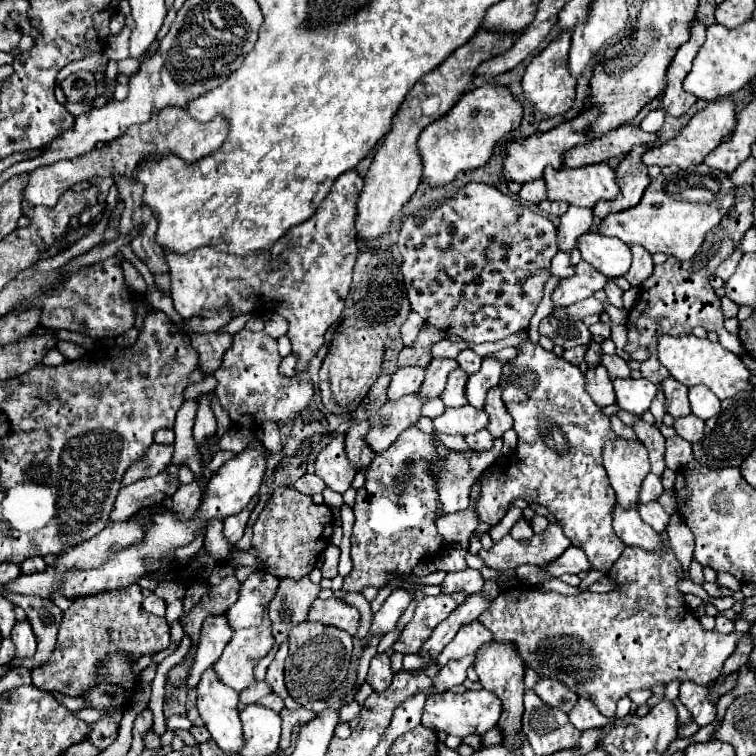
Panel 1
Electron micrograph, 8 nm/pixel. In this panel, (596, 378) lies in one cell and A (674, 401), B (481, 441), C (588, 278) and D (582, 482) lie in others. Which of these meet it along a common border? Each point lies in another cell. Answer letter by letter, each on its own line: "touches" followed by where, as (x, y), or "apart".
A: apart
B: apart
C: apart
D: touches (589, 393)

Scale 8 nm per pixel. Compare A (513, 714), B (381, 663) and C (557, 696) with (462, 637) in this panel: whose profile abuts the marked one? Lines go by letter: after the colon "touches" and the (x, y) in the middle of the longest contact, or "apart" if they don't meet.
A: touches (482, 646)
B: apart
C: apart

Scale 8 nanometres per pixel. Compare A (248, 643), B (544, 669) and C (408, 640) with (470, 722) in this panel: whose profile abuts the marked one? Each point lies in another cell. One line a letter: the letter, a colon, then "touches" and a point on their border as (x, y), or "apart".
A: apart
B: apart
C: apart

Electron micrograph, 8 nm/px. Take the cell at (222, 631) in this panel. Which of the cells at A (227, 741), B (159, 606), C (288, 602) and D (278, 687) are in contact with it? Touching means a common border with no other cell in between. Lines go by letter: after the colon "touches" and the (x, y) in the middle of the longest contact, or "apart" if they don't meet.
A: touches (201, 675)
B: apart
C: apart
D: apart

